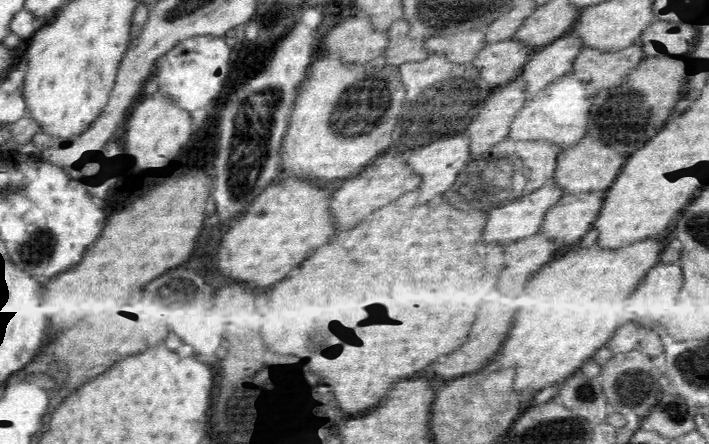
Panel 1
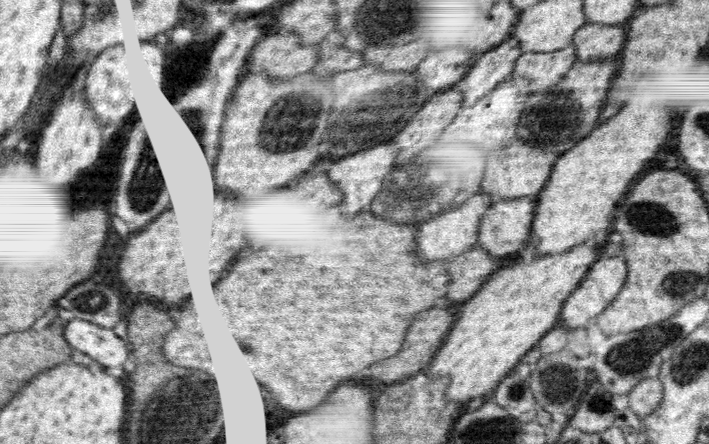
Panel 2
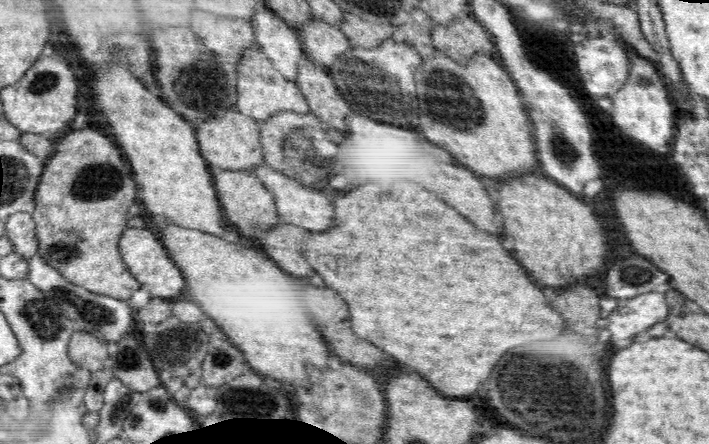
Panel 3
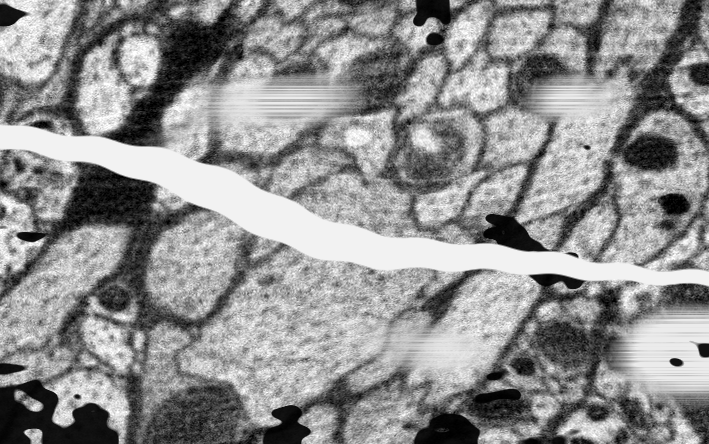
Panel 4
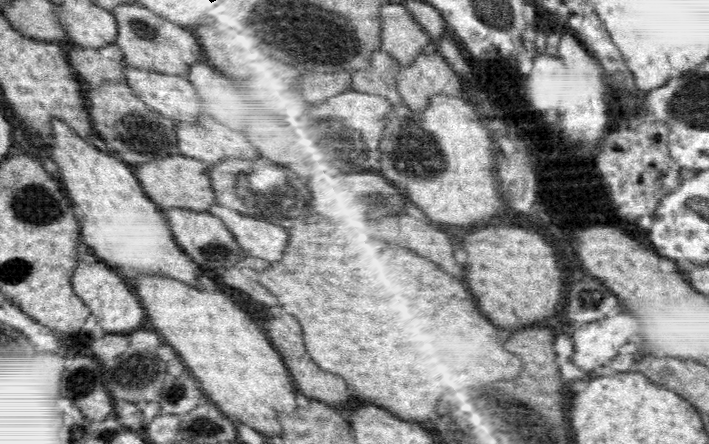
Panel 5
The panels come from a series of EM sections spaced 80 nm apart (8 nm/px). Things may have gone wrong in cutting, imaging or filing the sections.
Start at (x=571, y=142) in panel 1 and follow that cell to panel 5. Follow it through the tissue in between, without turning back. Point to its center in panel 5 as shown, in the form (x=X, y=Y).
(x=209, y=141)

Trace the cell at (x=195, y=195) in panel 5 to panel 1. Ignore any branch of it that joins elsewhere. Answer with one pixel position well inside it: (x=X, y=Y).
(x=590, y=166)

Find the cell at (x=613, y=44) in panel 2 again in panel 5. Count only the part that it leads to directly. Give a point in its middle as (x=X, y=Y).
(x=102, y=65)

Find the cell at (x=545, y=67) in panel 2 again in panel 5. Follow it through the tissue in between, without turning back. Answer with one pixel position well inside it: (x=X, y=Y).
(x=172, y=97)

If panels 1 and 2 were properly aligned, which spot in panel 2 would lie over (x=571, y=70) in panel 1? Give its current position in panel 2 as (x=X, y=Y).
(x=516, y=66)

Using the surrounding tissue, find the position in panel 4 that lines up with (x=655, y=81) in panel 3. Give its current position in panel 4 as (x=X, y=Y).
(x=82, y=76)

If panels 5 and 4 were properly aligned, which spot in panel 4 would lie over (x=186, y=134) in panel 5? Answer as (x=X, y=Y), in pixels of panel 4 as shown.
(x=495, y=86)

